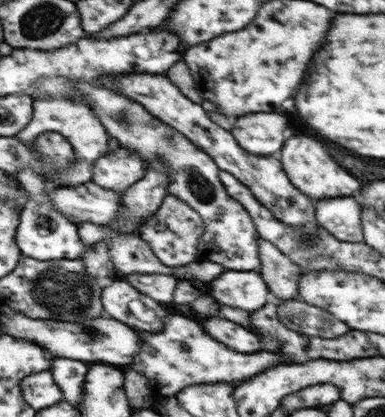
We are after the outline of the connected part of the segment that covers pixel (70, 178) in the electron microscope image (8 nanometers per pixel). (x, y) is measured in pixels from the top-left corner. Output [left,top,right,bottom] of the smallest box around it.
[16,91,109,186]

